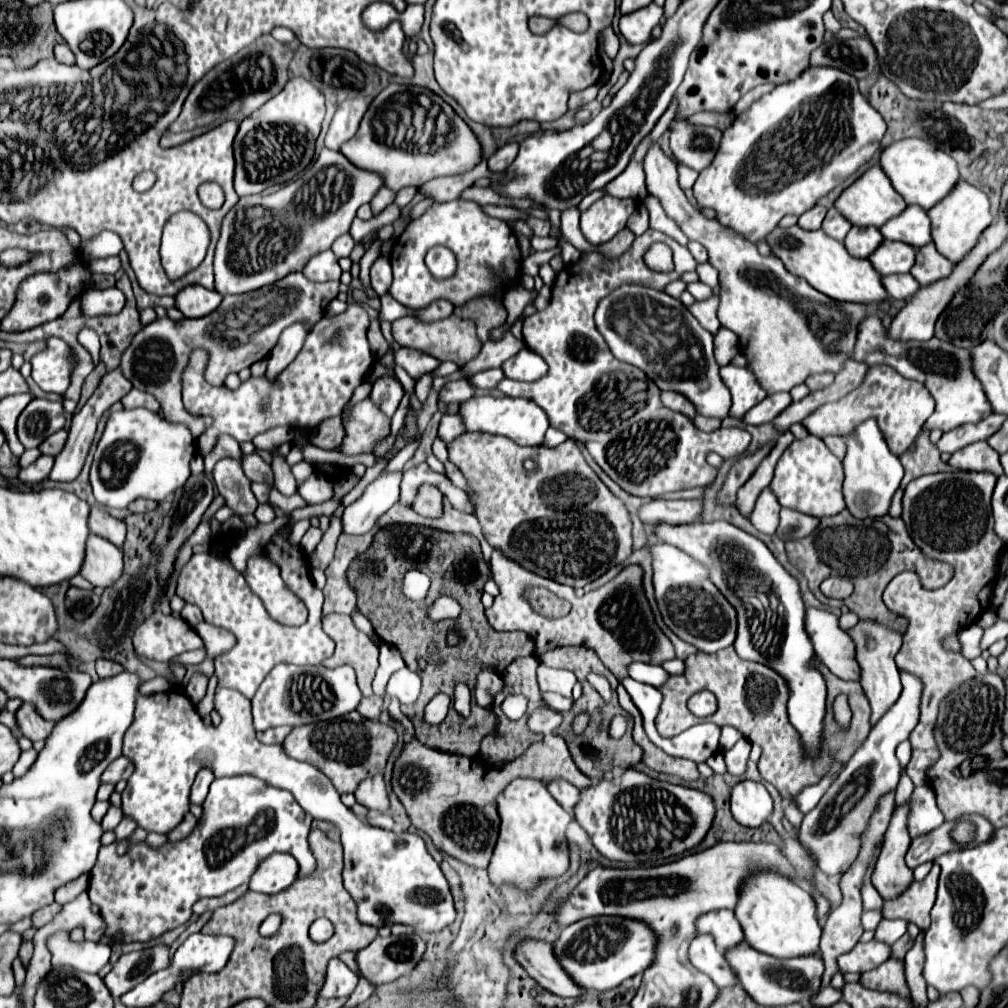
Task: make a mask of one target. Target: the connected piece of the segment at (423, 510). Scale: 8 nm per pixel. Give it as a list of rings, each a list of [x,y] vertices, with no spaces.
[[[432,486],[420,488],[420,496],[416,496],[416,504],[412,504],[414,512],[428,518],[440,518],[442,516],[442,492]]]

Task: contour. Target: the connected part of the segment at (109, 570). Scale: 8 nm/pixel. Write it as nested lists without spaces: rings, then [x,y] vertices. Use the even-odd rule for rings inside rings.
[[[92,534],[88,538],[88,554],[84,560],[82,576],[100,588],[112,586],[124,572],[124,552],[112,546],[108,540]]]

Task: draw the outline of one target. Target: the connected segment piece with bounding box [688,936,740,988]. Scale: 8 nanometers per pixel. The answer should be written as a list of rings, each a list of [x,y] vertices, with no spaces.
[[[696,936],[690,942],[688,948],[688,958],[692,966],[706,976],[712,978],[712,982],[718,988],[728,988],[728,986],[738,986],[738,976],[732,970],[732,966],[726,962],[724,954],[716,948],[712,936]]]

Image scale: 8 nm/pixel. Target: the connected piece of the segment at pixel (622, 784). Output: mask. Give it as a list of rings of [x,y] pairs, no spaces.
[[[628,768],[620,778],[600,780],[596,786],[582,790],[574,814],[604,858],[652,868],[680,858],[684,850],[696,848],[712,828],[716,806],[700,790],[660,782]]]

